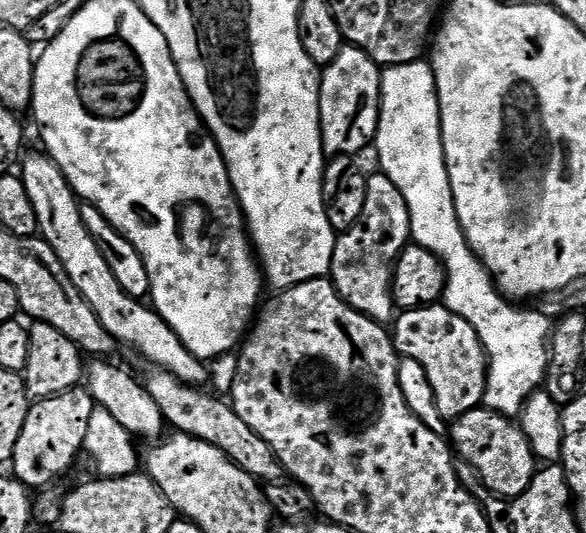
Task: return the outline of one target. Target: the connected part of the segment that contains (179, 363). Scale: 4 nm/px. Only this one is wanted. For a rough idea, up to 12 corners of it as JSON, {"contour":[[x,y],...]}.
{"contour":[[46,153],[23,156],[39,238],[121,348],[193,385],[209,382],[147,302],[127,295]]}

